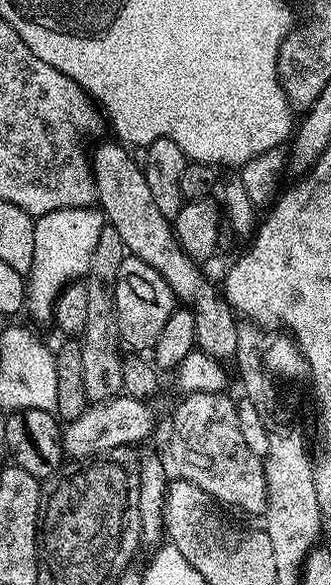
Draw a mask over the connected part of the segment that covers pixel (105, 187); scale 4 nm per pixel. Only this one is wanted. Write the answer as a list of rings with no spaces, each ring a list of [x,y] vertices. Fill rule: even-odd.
[[[119,141],[111,142],[98,144],[96,152],[93,150],[90,155],[92,176],[96,182],[96,203],[100,210],[104,212],[107,226],[118,229],[118,237],[122,237],[125,252],[146,261],[146,265],[150,265],[150,269],[154,269],[162,277],[162,281],[166,281],[166,285],[170,285],[170,289],[177,300],[194,313],[197,348],[205,351],[207,355],[214,357],[217,361],[235,360],[236,350],[238,349],[238,329],[240,328],[236,312],[233,311],[232,306],[224,298],[221,288],[217,284],[215,287],[204,276],[204,271],[200,268],[203,266],[197,260],[189,257],[182,249],[182,245],[176,236],[173,220],[167,219],[159,211],[154,196],[150,194],[150,185],[146,185],[144,168],[138,162],[137,156],[135,159],[128,152],[131,150],[125,144]]]

